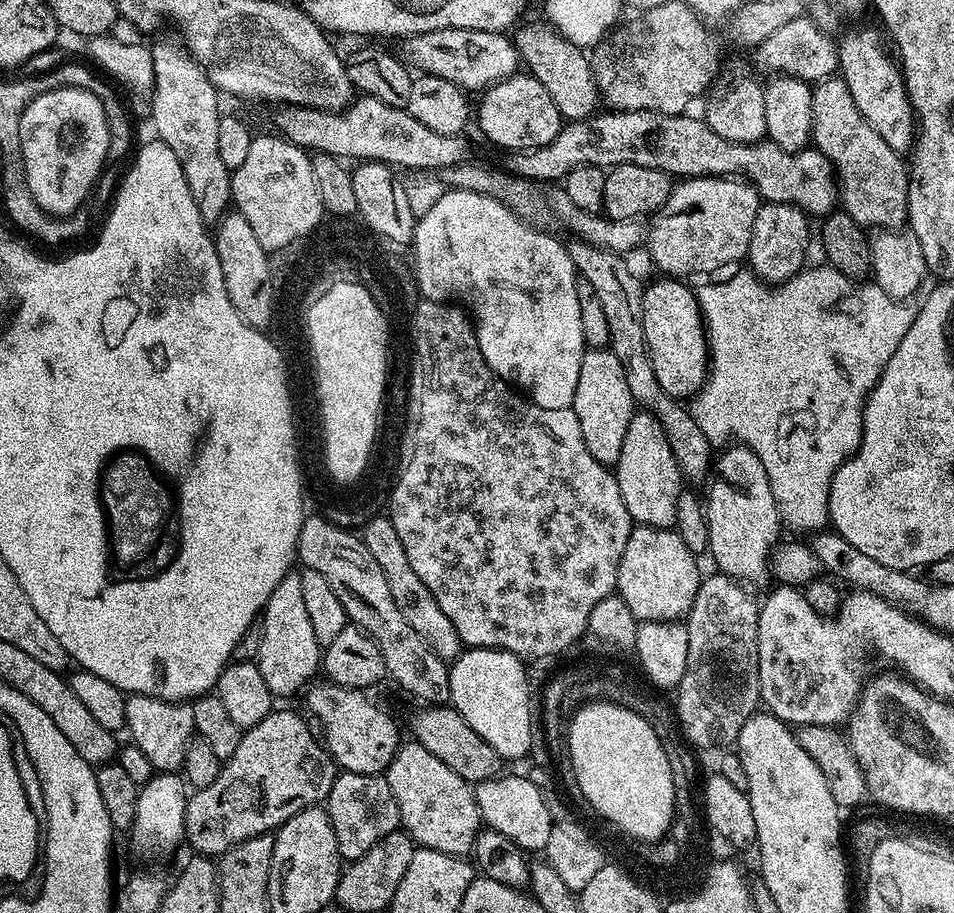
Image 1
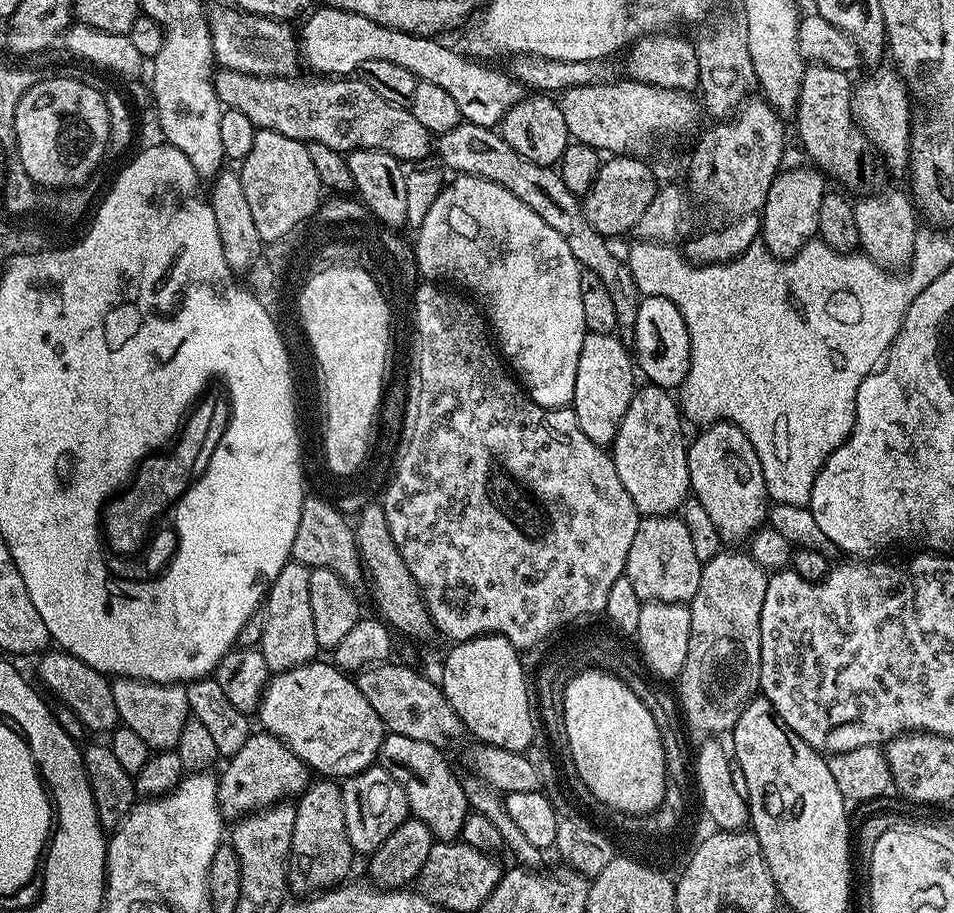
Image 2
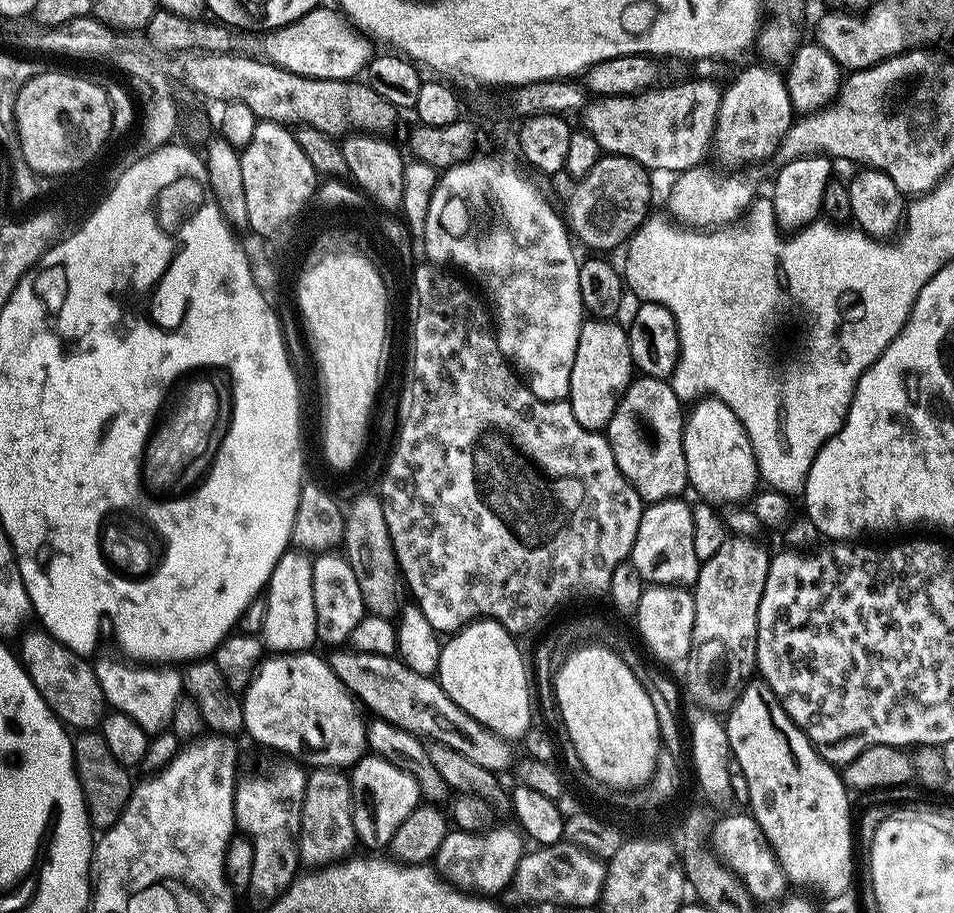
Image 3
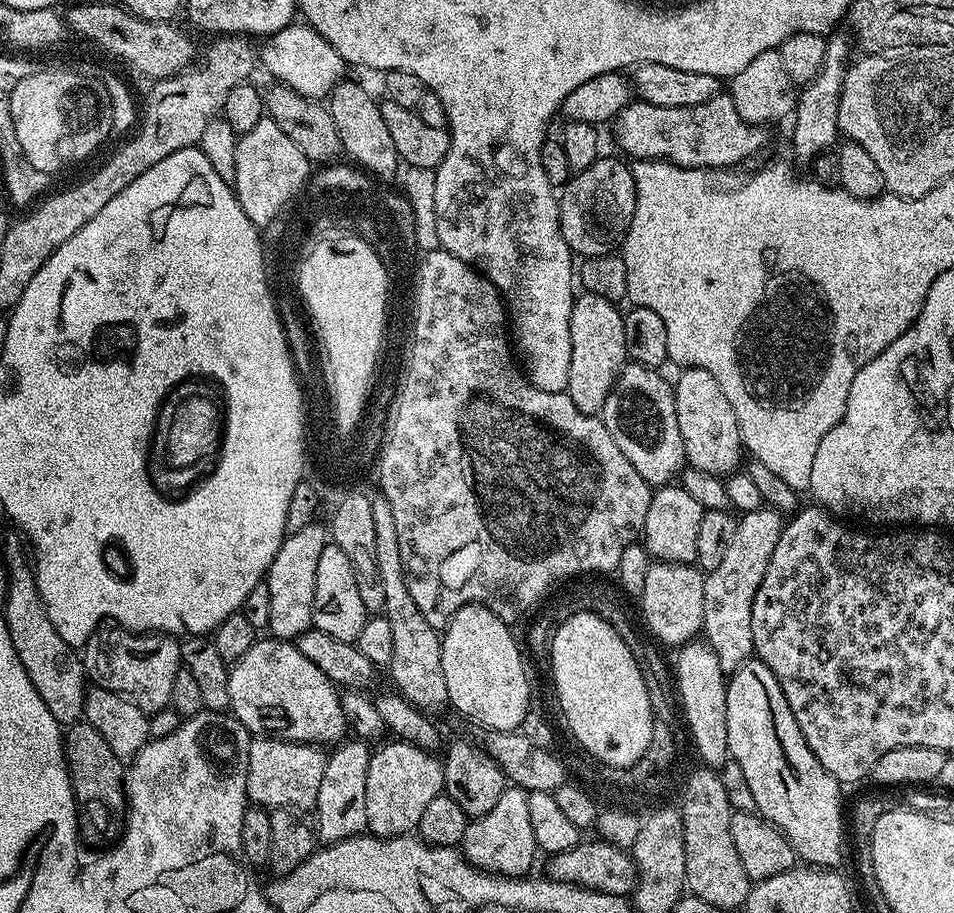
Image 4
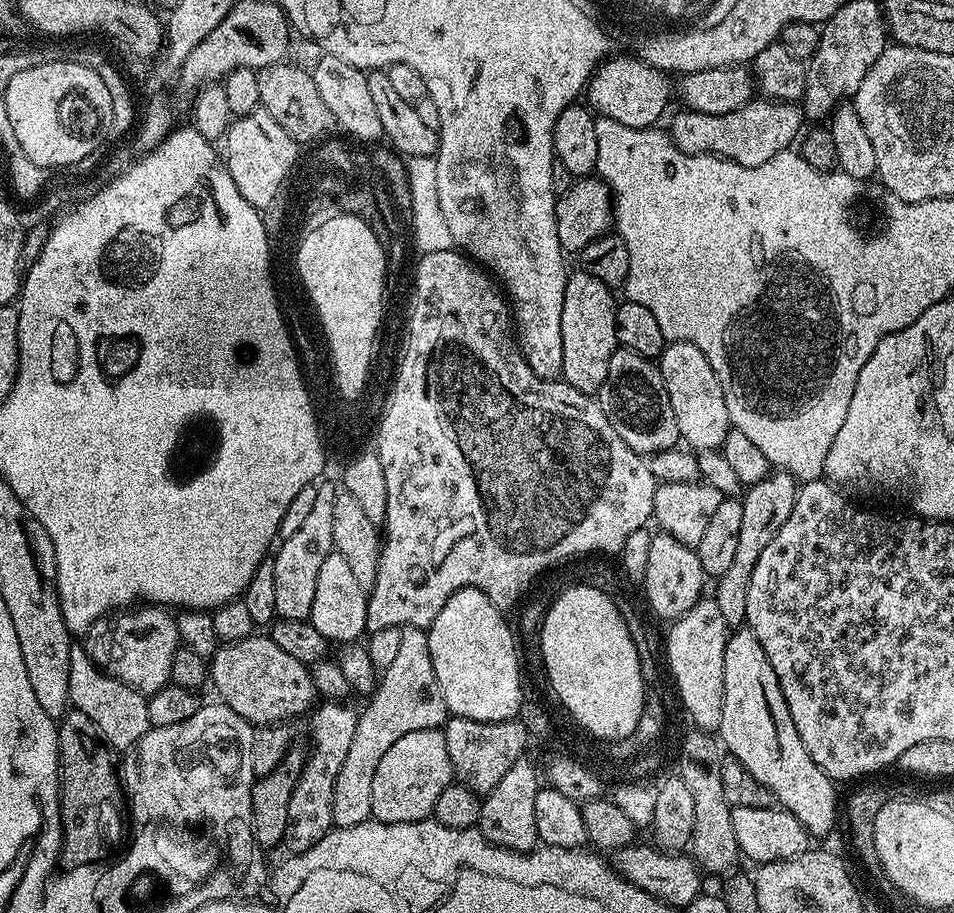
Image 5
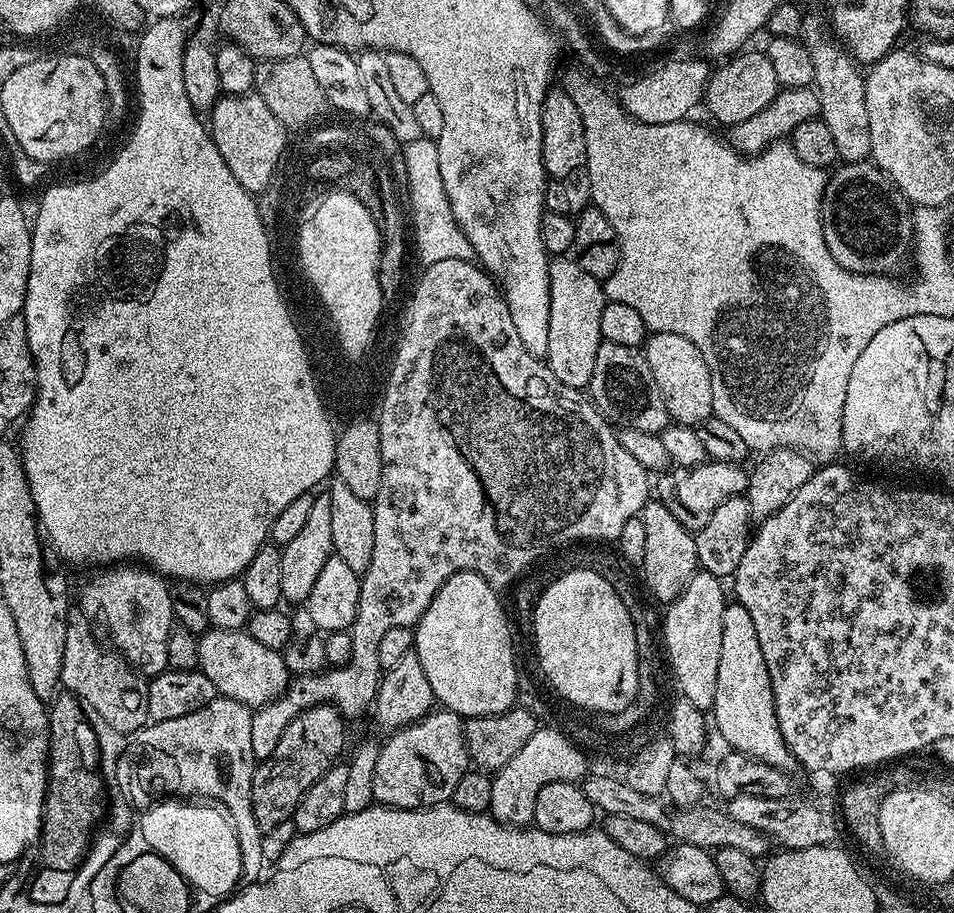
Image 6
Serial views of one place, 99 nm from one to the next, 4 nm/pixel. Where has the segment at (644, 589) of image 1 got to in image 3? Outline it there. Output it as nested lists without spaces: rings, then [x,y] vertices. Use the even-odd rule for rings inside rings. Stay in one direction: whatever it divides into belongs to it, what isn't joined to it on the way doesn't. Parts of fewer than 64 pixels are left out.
[[[684,498],[659,500],[648,504],[638,522],[638,534],[634,538],[630,563],[642,574],[642,578],[649,585],[695,585],[702,562],[698,554],[694,554],[692,504],[684,501]]]

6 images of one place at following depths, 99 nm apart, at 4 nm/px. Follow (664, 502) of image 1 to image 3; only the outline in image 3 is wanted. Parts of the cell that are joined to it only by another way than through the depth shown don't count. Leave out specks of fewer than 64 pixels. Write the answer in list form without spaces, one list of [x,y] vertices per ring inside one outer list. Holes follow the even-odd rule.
[[[637,375],[627,390],[622,394],[618,406],[614,410],[614,418],[610,418],[606,435],[610,450],[614,450],[614,462],[618,462],[618,470],[634,486],[640,499],[653,504],[659,500],[671,500],[679,497],[683,488],[689,487],[686,470],[686,454],[684,453],[685,405],[674,394],[671,383],[659,376]]]

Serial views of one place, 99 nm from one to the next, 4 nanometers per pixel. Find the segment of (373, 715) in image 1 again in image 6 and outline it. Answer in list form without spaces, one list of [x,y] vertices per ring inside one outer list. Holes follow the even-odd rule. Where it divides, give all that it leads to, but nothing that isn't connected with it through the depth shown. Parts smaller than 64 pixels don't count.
[[[209,627],[198,639],[199,671],[214,682],[217,693],[225,700],[237,700],[247,708],[258,709],[284,694],[290,683],[290,673],[283,655],[270,646],[262,646],[247,630],[227,632]]]

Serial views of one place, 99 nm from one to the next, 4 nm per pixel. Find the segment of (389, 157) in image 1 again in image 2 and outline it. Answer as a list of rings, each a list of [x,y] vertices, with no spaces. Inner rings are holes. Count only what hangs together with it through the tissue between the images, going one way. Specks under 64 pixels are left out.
[[[225,68],[217,71],[214,76],[216,85],[216,93],[224,108],[233,108],[239,110],[241,114],[246,114],[246,118],[250,118],[250,122],[257,130],[265,128],[266,130],[274,130],[278,134],[286,134],[286,138],[294,138],[300,140],[303,144],[321,144],[322,146],[330,146],[330,150],[338,150],[342,153],[350,153],[361,148],[362,150],[378,150],[385,152],[401,162],[409,162],[408,160],[416,160],[412,162],[424,162],[424,160],[434,148],[434,136],[426,130],[426,126],[422,126],[422,122],[418,122],[418,118],[414,118],[411,107],[403,108],[402,106],[394,106],[394,102],[386,102],[386,98],[382,98],[376,91],[370,90],[370,86],[366,86],[366,82],[362,82],[359,78],[312,78],[316,80],[300,80],[301,78],[289,78],[286,76],[247,76],[238,70],[230,70]]]

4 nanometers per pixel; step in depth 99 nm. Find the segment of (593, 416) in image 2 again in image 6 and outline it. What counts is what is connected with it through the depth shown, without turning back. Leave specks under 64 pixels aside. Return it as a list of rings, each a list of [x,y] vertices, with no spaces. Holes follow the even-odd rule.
[[[556,258],[549,263],[550,346],[546,363],[554,378],[571,388],[587,389],[594,378],[598,346],[602,343],[602,310],[606,303],[604,285],[586,274],[575,258]]]

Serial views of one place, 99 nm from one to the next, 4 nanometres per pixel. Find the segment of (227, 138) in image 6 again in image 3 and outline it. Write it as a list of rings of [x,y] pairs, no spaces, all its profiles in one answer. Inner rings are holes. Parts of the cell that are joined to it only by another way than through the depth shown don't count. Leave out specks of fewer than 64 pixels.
[[[261,120],[254,126],[254,138],[240,152],[242,162],[242,183],[246,185],[247,227],[256,232],[271,234],[288,221],[295,221],[304,207],[309,207],[310,201],[317,194],[318,174],[314,166],[310,166],[310,158],[302,154],[302,146],[298,146],[296,133],[291,127],[279,124],[273,120]]]

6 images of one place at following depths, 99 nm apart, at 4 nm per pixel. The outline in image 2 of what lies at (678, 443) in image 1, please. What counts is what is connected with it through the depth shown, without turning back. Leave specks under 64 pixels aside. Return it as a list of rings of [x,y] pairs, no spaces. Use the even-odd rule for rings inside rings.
[[[462,122],[454,126],[454,130],[446,130],[439,133],[434,140],[435,155],[440,155],[439,163],[449,173],[461,176],[481,176],[484,180],[498,182],[514,198],[522,198],[542,222],[554,226],[562,238],[566,238],[566,246],[570,246],[570,254],[580,263],[581,269],[598,274],[602,282],[606,282],[606,290],[612,292],[614,298],[614,310],[617,311],[617,325],[631,325],[636,319],[637,297],[634,295],[636,283],[630,274],[627,263],[620,260],[612,253],[609,241],[602,234],[590,226],[590,222],[584,214],[584,206],[581,197],[576,196],[570,190],[566,190],[566,182],[562,182],[559,171],[555,167],[538,162],[530,162],[506,142],[499,131],[486,126],[474,126]]]

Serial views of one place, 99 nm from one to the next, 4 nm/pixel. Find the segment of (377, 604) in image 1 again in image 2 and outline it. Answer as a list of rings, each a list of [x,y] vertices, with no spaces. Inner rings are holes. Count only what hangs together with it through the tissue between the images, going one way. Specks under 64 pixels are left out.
[[[312,496],[310,503],[302,509],[300,525],[294,534],[291,559],[298,564],[304,564],[310,570],[325,568],[334,570],[338,578],[342,578],[349,586],[365,579],[364,563],[360,560],[360,551],[356,545],[356,533],[349,517],[336,507],[331,499]]]

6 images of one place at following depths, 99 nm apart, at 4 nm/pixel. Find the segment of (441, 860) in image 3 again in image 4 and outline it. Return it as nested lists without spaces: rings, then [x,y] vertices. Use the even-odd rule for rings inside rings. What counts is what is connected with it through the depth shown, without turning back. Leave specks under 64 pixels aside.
[[[515,786],[505,787],[494,810],[469,819],[462,841],[462,853],[471,865],[499,876],[525,877],[531,873],[532,863],[538,857],[538,849],[534,826],[530,826],[528,792]]]

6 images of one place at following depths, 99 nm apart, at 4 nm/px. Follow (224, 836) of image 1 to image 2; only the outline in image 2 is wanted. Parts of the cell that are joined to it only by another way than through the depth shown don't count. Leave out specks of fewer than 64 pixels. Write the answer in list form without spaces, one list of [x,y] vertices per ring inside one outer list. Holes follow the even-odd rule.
[[[253,731],[246,746],[238,754],[227,757],[224,773],[219,773],[218,802],[220,811],[228,818],[247,816],[258,808],[283,801],[285,798],[299,797],[310,783],[310,769],[287,748],[287,746],[269,732]]]

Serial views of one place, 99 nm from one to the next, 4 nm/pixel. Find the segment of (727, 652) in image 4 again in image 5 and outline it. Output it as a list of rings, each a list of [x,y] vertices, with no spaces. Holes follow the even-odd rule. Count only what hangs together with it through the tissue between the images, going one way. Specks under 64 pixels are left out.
[[[772,470],[743,493],[740,500],[742,526],[738,533],[738,547],[734,554],[734,563],[730,565],[730,570],[726,570],[726,574],[722,574],[715,581],[714,599],[718,610],[722,612],[722,618],[729,626],[740,626],[745,623],[746,590],[750,582],[750,574],[754,574],[754,565],[758,562],[762,550],[766,550],[766,546],[770,546],[770,538],[774,538],[774,534],[778,534],[778,530],[782,530],[786,518],[790,518],[790,510],[794,510],[797,487],[798,481],[791,474]]]

